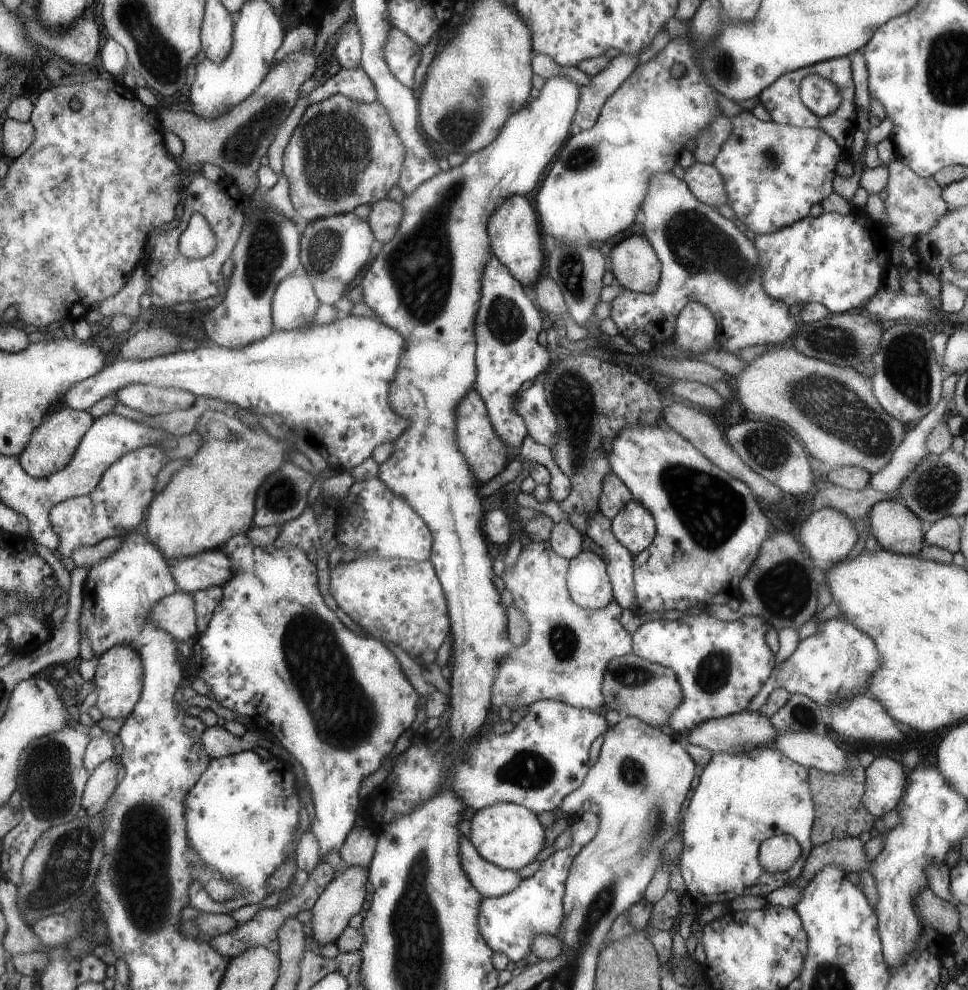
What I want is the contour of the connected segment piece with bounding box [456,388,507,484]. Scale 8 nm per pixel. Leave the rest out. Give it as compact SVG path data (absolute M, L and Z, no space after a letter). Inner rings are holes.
M474 388L469 392L465 394L465 400L458 404L456 410L456 445L468 462L476 479L483 484L487 483L489 478L493 478L501 470L507 449L496 435L496 431L493 430L483 399L474 391Z

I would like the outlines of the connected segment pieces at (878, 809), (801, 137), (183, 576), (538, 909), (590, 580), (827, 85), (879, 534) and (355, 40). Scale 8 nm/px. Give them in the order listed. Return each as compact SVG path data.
M887 756L875 757L864 769L864 807L875 817L888 813L900 801L905 778L899 762Z
M741 111L729 119L732 131L717 151L712 165L716 167L725 182L727 205L732 208L737 219L757 235L775 233L783 226L792 225L800 218L808 216L813 204L820 203L831 194L831 180L835 176L833 168L843 158L843 150L832 136L821 127L796 127L780 125L773 121L756 119L750 111Z
M221 549L169 562L178 590L186 593L214 586L224 587L236 575L237 570L234 560Z
M590 811L578 812L571 817L569 832L571 845L563 850L556 850L543 862L540 868L522 881L507 894L500 897L483 897L478 915L478 929L493 951L504 954L511 962L517 962L530 953L532 939L536 935L557 935L564 918L563 898L568 873L572 861L585 844L593 838L600 820Z
M581 551L570 560L567 587L573 602L586 609L599 610L612 601L606 564L591 551Z
M809 75L800 82L805 106L818 118L831 114L840 105L840 91L821 75Z
M894 500L877 501L868 509L869 525L871 528L870 535L879 542L881 548L898 555L919 556L919 548L921 542L924 541L923 530L921 530L921 522L919 517L903 504L896 503Z
M352 17L349 22L339 30L341 37L337 40L333 53L341 67L357 68L362 66L363 41L359 25Z

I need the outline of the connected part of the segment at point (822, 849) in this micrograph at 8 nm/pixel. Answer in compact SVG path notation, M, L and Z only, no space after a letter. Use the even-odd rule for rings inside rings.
M858 837L833 839L829 841L827 845L812 847L800 876L787 885L796 886L802 889L809 880L811 880L814 873L821 870L821 867L825 865L839 867L844 873L849 873L851 871L859 873L860 871L867 871L871 864L872 862L867 858L865 851L863 850L863 843Z

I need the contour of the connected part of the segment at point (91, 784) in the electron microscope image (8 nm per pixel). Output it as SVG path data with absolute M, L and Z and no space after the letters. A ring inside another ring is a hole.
M109 759L100 764L88 780L82 798L82 806L89 815L101 813L109 803L119 784L119 764Z

